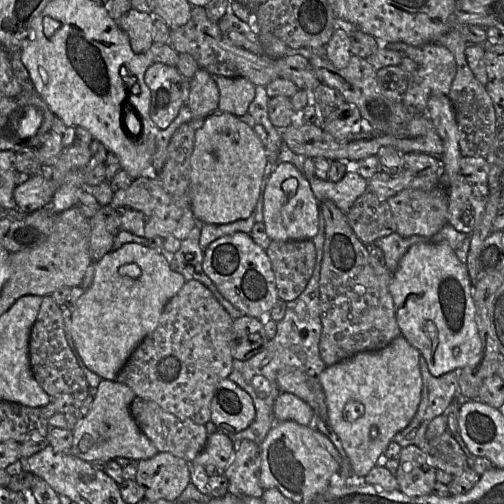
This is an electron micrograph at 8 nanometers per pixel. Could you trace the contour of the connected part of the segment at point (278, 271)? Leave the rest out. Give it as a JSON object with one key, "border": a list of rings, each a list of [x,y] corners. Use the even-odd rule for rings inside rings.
{"border":[[[271,241],[265,251],[271,262],[279,298],[285,302],[295,300],[304,291],[314,271],[316,249],[313,241]]]}

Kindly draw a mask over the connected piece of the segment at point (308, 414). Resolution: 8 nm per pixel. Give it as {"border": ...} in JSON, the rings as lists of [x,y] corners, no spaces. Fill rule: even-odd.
{"border":[[[281,392],[277,396],[273,413],[276,421],[292,420],[301,425],[314,427],[315,412],[312,407],[289,392]]]}

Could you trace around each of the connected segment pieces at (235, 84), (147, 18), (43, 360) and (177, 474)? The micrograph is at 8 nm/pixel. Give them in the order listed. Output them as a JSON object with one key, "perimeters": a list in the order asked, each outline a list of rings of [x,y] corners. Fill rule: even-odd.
{"perimeters":[[[[213,77],[219,89],[218,111],[238,117],[247,114],[248,107],[255,98],[256,86],[246,78]]],[[[130,9],[118,20],[118,25],[127,33],[131,49],[136,54],[145,54],[154,43],[153,16],[153,13]]],[[[52,295],[42,297],[37,319],[32,326],[29,339],[29,363],[33,377],[51,398],[62,393],[73,394],[90,389],[86,376],[66,340],[62,308]]],[[[168,452],[138,461],[137,484],[150,501],[177,501],[191,481],[189,463]]]]}

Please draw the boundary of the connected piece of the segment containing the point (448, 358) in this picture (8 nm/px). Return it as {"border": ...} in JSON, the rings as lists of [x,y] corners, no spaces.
{"border":[[[443,240],[437,244],[427,244],[427,243],[416,243],[413,244],[409,250],[405,253],[402,259],[399,262],[399,266],[397,270],[393,273],[392,281],[389,285],[389,291],[393,297],[396,318],[401,330],[401,335],[404,336],[410,344],[416,347],[422,356],[425,358],[430,373],[439,377],[450,371],[458,371],[458,381],[459,381],[459,370],[465,367],[469,361],[475,357],[476,354],[480,352],[481,349],[481,341],[479,337],[479,332],[477,328],[477,323],[475,320],[475,302],[473,300],[473,292],[472,292],[472,282],[468,274],[466,264],[462,263],[456,253],[455,250],[451,248],[448,241]]]}

